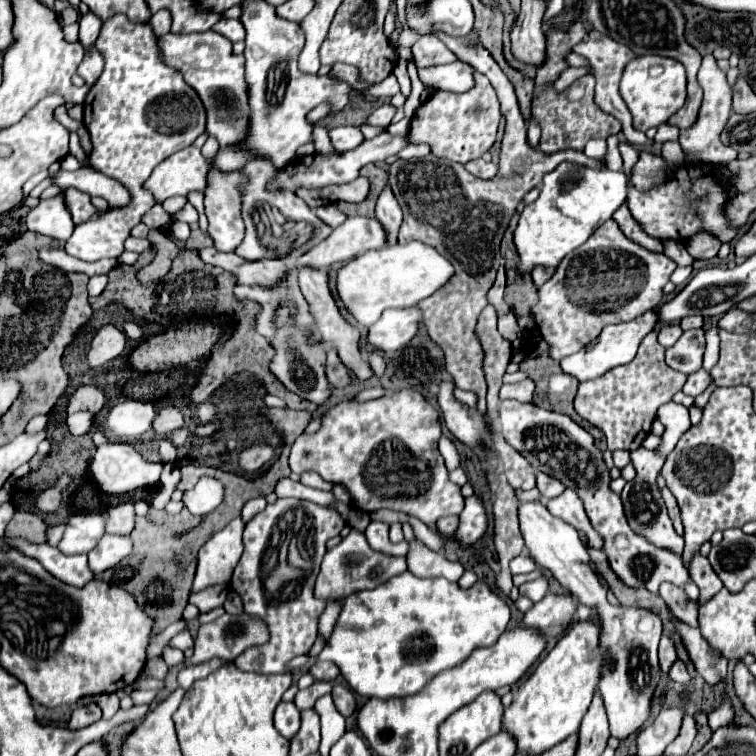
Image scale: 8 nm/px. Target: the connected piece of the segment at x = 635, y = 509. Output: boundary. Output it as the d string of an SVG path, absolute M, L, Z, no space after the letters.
M638 448L630 454L632 458L632 464L636 468L636 478L626 482L624 490L622 490L622 502L624 502L624 510L626 510L626 516L628 516L628 524L634 532L638 534L644 534L644 538L648 538L650 542L654 542L656 546L660 548L668 548L676 554L682 554L684 550L684 538L676 534L676 530L672 528L672 522L666 514L666 506L664 506L664 500L660 496L660 488L656 484L656 476L660 474L666 458L660 456L656 450L646 450L646 448Z

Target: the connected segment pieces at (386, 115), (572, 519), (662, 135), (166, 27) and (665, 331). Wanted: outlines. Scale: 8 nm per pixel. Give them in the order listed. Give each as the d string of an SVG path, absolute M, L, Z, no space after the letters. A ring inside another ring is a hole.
M382 104L378 110L374 110L370 116L368 116L368 124L372 126L378 126L378 128L388 128L392 118L396 114L396 108L392 104Z
M566 488L558 498L552 498L548 502L548 510L562 518L564 522L568 522L570 526L574 526L576 530L584 532L586 538L588 538L588 546L590 548L596 548L596 550L602 550L602 536L592 528L586 512L584 512L584 506L582 506L582 500L578 498L578 494L574 494L574 490Z
M664 122L664 124L658 128L658 132L656 132L656 136L654 136L654 142L662 144L662 142L668 142L668 140L678 140L678 128L676 128L676 126L670 126L668 122Z
M158 10L154 16L152 16L152 20L150 20L150 26L154 28L154 32L158 34L158 36L162 36L162 34L168 34L170 32L170 12L168 10Z
M672 322L672 324L660 328L660 332L658 332L658 342L660 342L664 348L670 348L670 346L676 344L676 340L678 340L680 336L682 336L682 328L680 328L680 324Z

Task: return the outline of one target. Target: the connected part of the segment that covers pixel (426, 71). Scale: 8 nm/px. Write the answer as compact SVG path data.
M462 60L432 66L432 68L420 68L418 76L430 86L438 86L438 90L450 90L450 92L468 92L474 86L474 68Z

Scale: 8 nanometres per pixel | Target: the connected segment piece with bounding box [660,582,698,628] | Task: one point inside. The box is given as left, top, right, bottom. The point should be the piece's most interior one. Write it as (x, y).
(680, 605)

